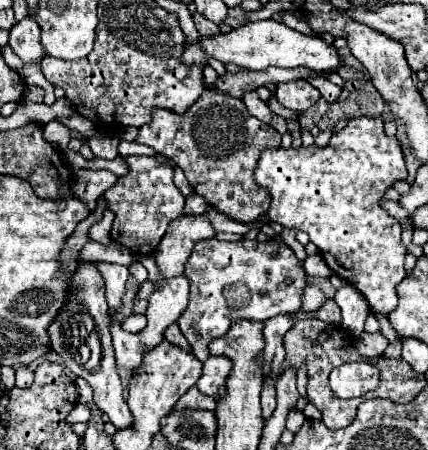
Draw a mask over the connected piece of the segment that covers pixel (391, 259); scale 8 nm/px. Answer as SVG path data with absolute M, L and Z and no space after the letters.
M382 116L352 118L324 148L268 148L254 168L256 184L270 194L268 218L284 228L304 230L334 274L366 298L372 314L384 316L398 306L396 286L406 278L406 246L400 242L400 222L380 202L384 192L406 176L402 146L398 138L384 134Z

